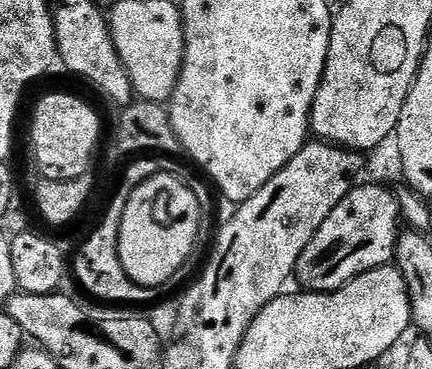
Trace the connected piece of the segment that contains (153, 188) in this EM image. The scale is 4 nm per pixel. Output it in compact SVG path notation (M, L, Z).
M170 172L158 173L133 191L125 207L119 232L119 258L121 267L138 285L163 287L163 284L186 263L195 249L195 240L199 237L199 197L183 181L170 177Z

